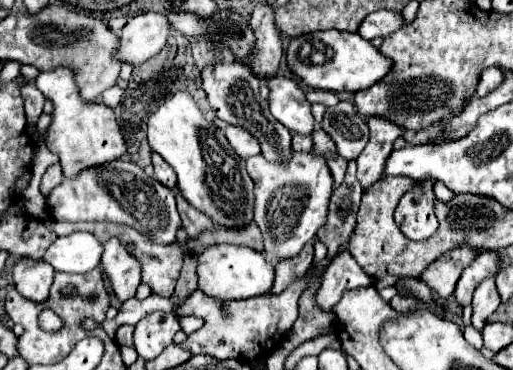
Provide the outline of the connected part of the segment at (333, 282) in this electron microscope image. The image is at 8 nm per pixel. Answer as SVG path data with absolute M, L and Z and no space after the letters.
M344 250L326 268L324 278L322 278L322 286L316 294L316 302L322 310L330 312L332 306L342 298L344 290L372 286L372 284L374 284L374 278L370 278L358 266L358 262L350 256L350 252Z

